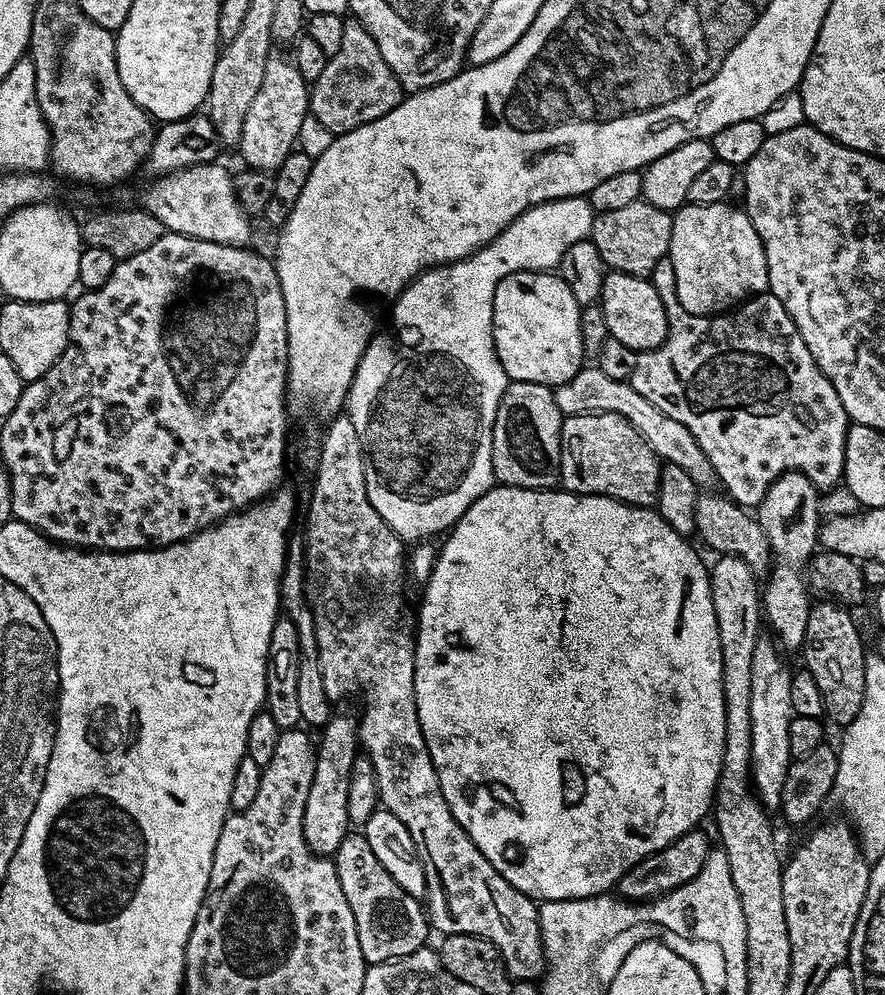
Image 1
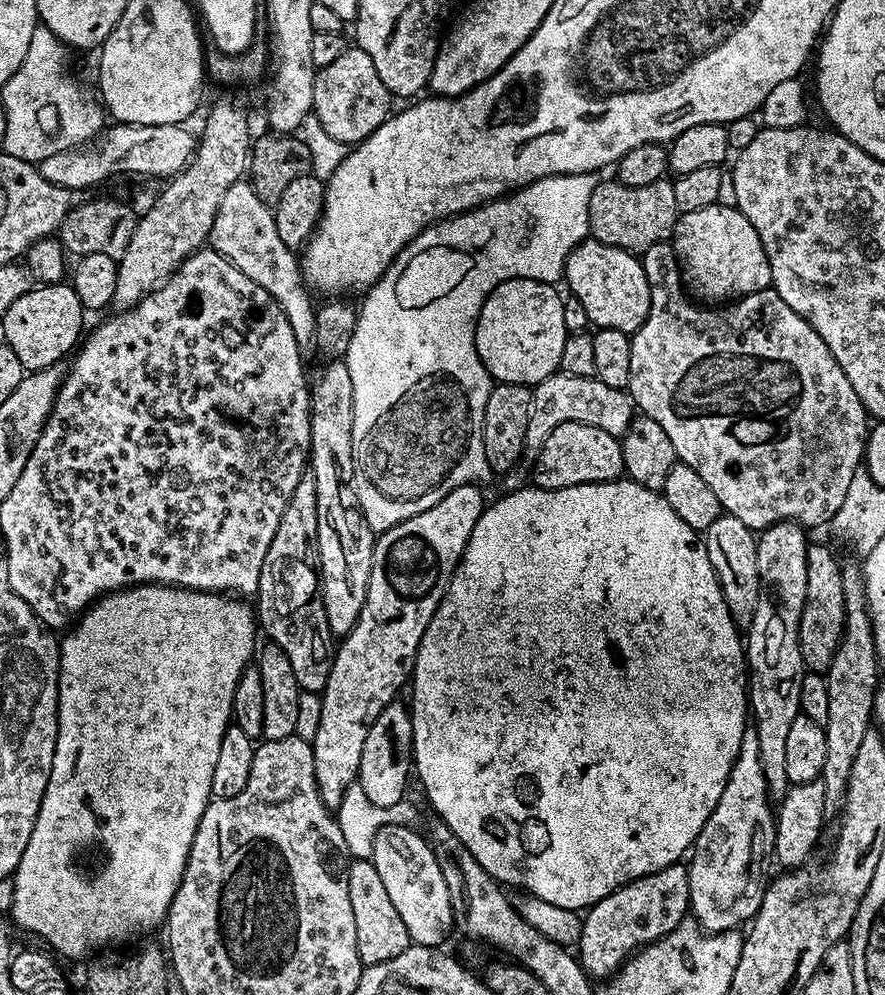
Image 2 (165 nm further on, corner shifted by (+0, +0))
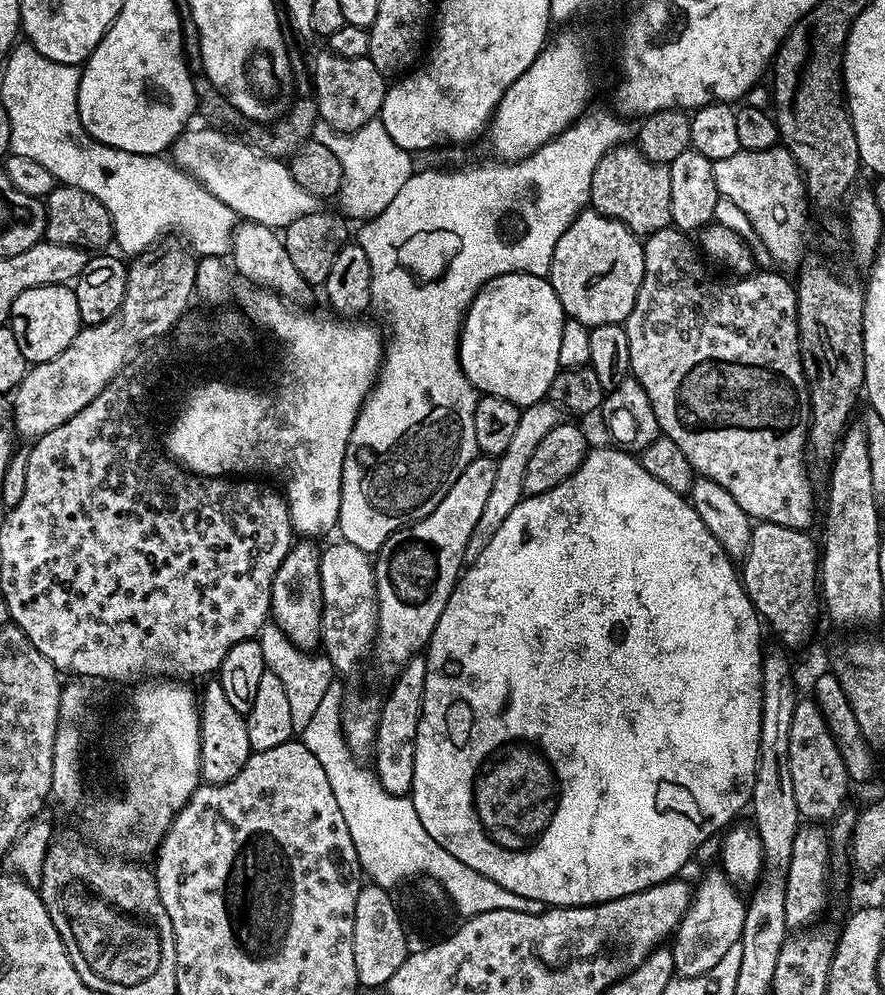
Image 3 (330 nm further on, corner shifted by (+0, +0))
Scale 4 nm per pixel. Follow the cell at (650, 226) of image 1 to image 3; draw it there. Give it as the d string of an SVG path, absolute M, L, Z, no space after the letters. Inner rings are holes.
M631 143L617 144L615 148L610 149L600 159L592 175L590 194L592 195L590 204L595 211L602 213L604 216L614 218L618 222L622 222L631 232L636 233L641 238L647 238L652 233L671 225L670 170L668 169L668 165L650 162L650 158L646 158L640 152L639 148L633 146Z

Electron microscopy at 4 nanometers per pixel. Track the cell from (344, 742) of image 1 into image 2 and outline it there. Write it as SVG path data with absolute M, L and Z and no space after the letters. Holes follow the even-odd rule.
M463 484L450 490L450 494L446 494L442 502L430 506L430 510L422 510L422 514L414 514L414 518L406 518L377 535L370 586L366 588L366 602L358 614L356 624L335 649L330 678L320 696L322 719L318 722L318 734L314 734L310 741L318 794L329 810L335 810L352 785L357 783L358 762L362 762L362 745L366 742L368 728L374 726L374 718L378 718L384 707L399 697L396 695L399 694L400 687L409 683L422 634L426 634L426 626L430 626L430 618L434 618L450 586L450 578L460 565L470 534L478 518L484 513L486 499L478 489L476 484Z

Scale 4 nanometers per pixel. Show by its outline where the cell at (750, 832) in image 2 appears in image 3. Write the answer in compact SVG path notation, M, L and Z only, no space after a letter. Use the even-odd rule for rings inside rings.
M715 871L706 873L701 878L700 885L695 885L692 905L686 910L682 922L671 937L670 947L676 976L701 976L714 970L714 966L722 962L726 950L740 942L745 901L736 885L728 881L723 871Z

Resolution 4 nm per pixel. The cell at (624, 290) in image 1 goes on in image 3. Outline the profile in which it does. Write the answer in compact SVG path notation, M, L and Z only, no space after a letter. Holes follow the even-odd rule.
M585 210L576 215L566 234L558 238L558 246L554 246L554 258L550 262L546 279L554 294L558 294L558 302L565 317L587 324L589 329L593 329L603 324L623 324L628 319L630 310L634 310L643 277L644 246L641 237L614 218L595 210Z

